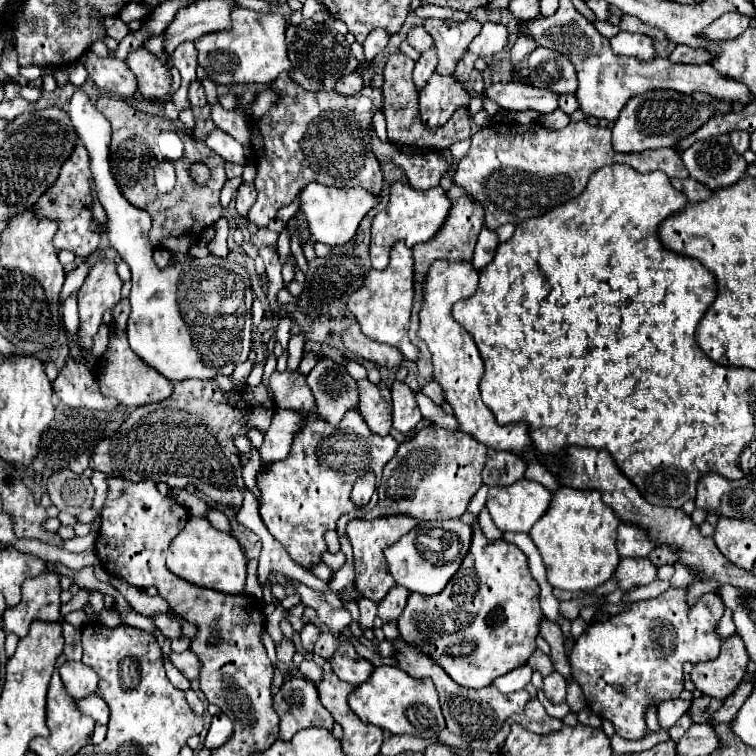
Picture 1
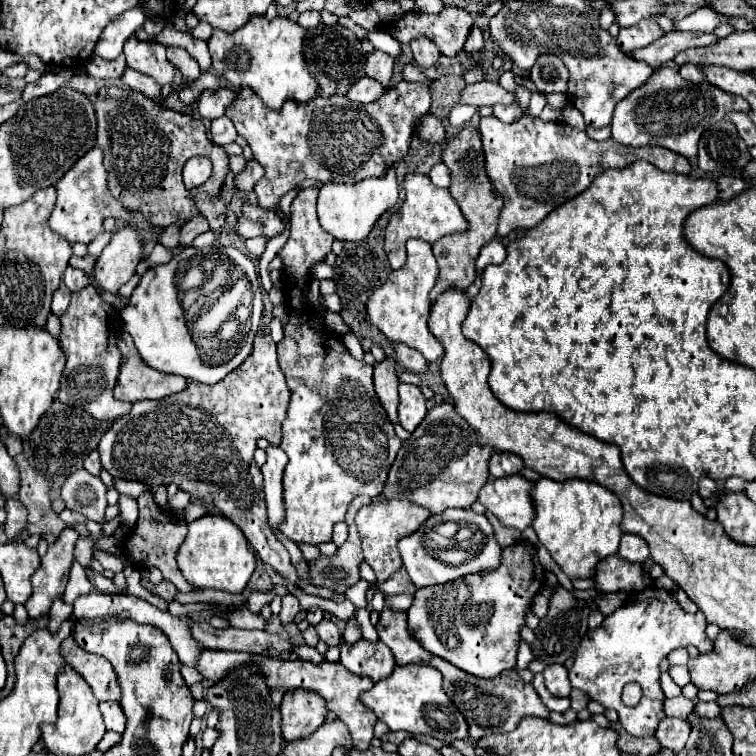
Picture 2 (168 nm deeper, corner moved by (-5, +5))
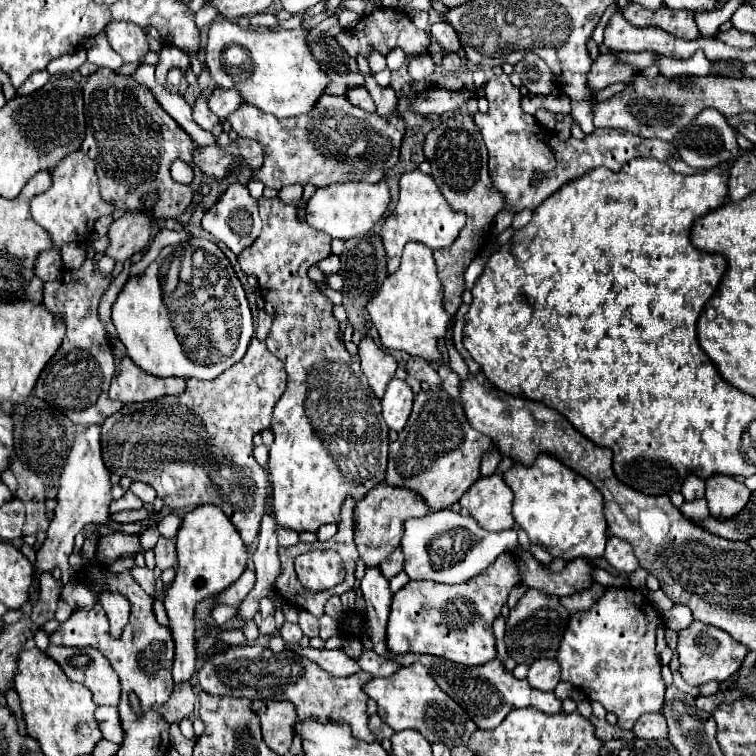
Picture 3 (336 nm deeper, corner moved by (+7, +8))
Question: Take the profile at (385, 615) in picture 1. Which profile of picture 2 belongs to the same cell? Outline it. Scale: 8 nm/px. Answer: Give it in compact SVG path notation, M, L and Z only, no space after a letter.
M400 567L388 581L375 583L373 588L367 590L366 598L368 603L370 603L376 590L380 590L382 593L386 593L386 595L396 595L396 593L414 593L416 587L408 579L408 571L404 571L404 567Z

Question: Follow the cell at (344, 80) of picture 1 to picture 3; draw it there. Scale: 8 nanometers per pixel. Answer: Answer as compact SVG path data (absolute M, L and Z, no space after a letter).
M352 88L352 90L348 90L346 98L348 98L354 106L364 108L366 112L374 112L374 110L376 110L376 108L374 108L374 100L370 98L370 94L368 94L366 88Z

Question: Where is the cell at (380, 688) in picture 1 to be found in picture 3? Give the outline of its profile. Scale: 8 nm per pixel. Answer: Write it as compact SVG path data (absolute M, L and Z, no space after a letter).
M420 662L402 666L400 672L394 672L388 678L372 678L364 684L364 694L378 704L378 716L396 732L410 728L420 732L428 742L442 742L452 748L468 744L470 734L476 730L476 724L468 714L448 694L436 688L436 682Z

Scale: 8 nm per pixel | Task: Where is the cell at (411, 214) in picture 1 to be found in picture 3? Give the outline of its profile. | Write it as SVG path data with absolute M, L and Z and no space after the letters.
M420 170L406 172L406 174L402 174L398 186L400 186L398 204L396 204L394 212L384 220L382 230L380 230L380 238L382 238L384 250L386 250L388 274L398 270L402 248L404 248L404 244L408 240L422 242L422 244L426 244L432 250L446 248L446 246L450 246L456 240L456 236L460 234L460 230L462 230L462 226L466 222L466 216L462 212L454 212L446 204L442 192L438 190L436 182L428 174L422 174Z

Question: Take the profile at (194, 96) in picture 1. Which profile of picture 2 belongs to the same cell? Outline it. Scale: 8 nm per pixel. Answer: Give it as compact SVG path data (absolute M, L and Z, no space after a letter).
M216 89L216 91L204 91L198 97L198 109L202 117L216 119L226 113L226 109L236 101L236 91L234 89Z

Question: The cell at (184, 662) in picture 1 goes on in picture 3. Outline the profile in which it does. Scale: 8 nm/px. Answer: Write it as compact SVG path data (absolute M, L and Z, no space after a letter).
M230 646L224 652L210 654L202 668L198 670L200 688L208 694L218 696L246 696L250 700L290 700L296 706L298 720L320 720L320 722L336 722L348 724L352 736L374 742L374 736L368 730L368 714L366 714L366 694L362 686L372 676L358 672L346 678L336 678L324 672L318 664L284 650L280 656L262 646Z

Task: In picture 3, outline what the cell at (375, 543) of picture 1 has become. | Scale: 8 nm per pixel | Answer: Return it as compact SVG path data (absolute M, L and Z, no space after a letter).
M388 484L374 486L362 500L358 500L354 508L354 544L366 568L380 566L380 562L400 546L406 518L424 516L428 512L428 506L416 492Z

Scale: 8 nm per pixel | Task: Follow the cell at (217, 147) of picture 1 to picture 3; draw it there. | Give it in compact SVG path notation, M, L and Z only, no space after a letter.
M198 98L192 110L194 110L194 120L196 120L196 124L198 124L200 128L204 128L204 130L210 132L214 126L220 124L220 118L218 118L218 116L212 116L212 112L208 110L206 98Z

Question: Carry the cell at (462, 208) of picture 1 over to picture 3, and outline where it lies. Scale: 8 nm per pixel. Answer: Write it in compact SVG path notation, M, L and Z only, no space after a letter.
M456 112L448 116L448 120L442 120L432 132L428 132L424 142L424 156L432 164L432 178L436 180L448 204L468 216L468 222L454 244L442 250L434 250L434 260L438 264L438 276L444 290L442 306L452 316L462 304L460 294L464 292L464 270L482 248L486 230L492 228L496 214L504 208L504 200L488 176L488 152L470 114Z

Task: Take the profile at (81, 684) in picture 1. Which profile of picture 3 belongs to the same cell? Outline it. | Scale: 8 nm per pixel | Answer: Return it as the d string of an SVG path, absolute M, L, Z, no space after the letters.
M50 644L46 654L54 658L66 676L92 692L96 704L118 706L120 682L108 660L96 648L68 648Z

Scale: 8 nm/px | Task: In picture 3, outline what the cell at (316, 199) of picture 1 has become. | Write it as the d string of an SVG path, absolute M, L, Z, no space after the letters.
M384 180L380 182L344 182L344 184L332 184L324 188L316 188L314 196L308 200L306 206L306 222L320 230L330 234L332 238L348 240L354 236L364 236L384 214L390 202L388 184Z

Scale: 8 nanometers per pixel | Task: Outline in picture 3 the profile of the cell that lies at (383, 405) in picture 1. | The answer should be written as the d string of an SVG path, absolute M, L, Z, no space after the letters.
M364 338L360 342L358 356L362 362L362 372L368 376L370 388L374 390L376 398L382 398L386 384L394 378L394 372L398 368L396 358L386 354L380 346L376 346L372 338Z

